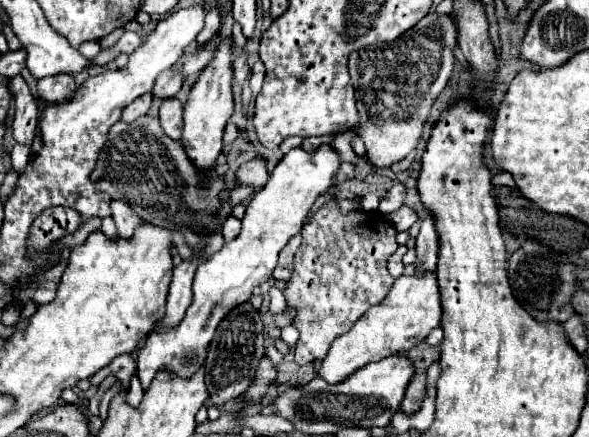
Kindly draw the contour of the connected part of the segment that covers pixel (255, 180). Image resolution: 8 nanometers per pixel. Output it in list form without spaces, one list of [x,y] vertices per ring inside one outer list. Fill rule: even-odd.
[[[252,159],[252,161],[238,167],[236,179],[238,179],[238,185],[250,185],[254,189],[262,189],[268,181],[268,171],[262,161]]]

